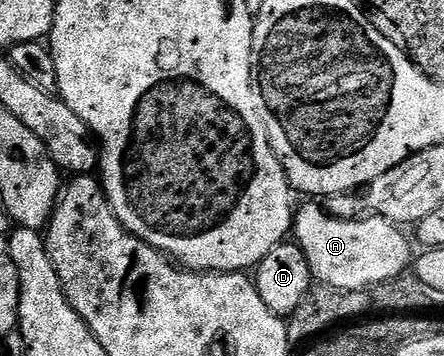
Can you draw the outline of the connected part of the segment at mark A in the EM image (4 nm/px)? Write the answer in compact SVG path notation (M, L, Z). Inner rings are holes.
M309 203L296 210L293 218L292 236L295 244L301 248L303 255L307 255L309 270L320 284L330 285L336 289L367 289L371 285L378 285L384 281L393 281L410 268L409 241L404 237L402 230L392 221L385 220L380 215L366 215L360 219L342 219L334 217L332 213L321 209L320 204Z

